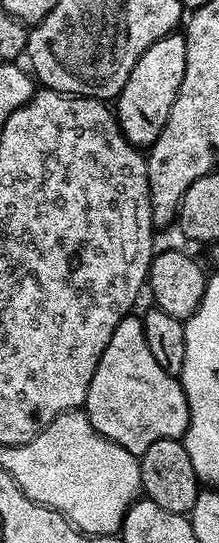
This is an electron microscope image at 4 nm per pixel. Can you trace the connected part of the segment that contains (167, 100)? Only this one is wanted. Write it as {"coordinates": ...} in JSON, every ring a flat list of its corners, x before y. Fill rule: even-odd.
{"coordinates":[[180,32,162,36,162,40,150,44,138,64,134,64,134,72,130,72,126,84,114,99,114,117,131,146,151,148,158,140,162,128,166,128,166,120,170,116,178,88,182,88,185,72,186,44,184,34]]}

